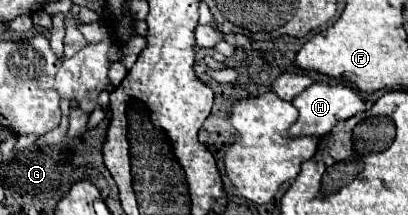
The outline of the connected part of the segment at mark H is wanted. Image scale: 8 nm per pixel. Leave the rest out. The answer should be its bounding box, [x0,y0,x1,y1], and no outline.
[291,81,365,137]

